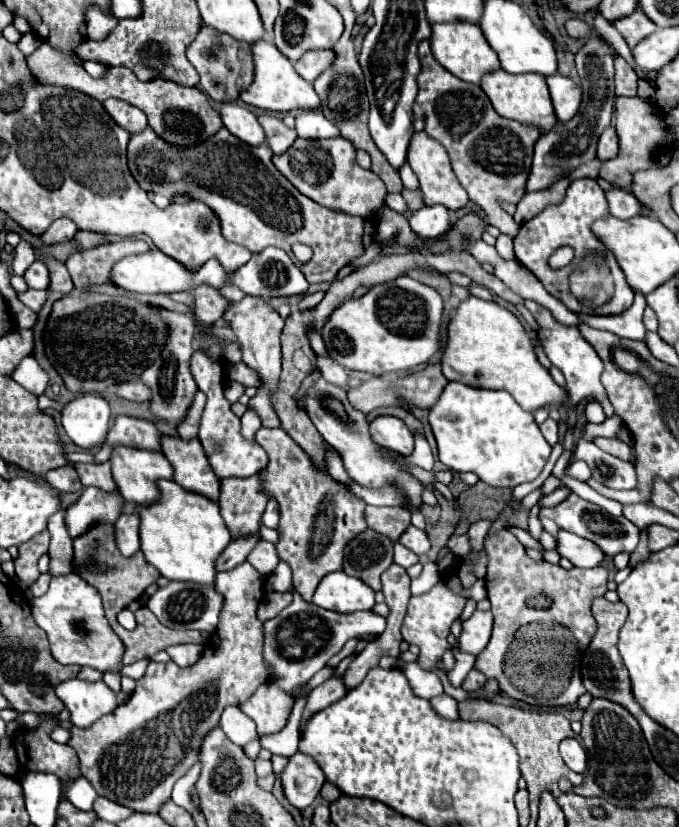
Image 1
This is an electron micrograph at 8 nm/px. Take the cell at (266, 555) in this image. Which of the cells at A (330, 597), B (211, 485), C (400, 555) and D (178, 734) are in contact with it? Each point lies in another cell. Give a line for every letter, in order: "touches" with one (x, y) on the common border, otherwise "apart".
A: apart
B: apart
C: apart
D: touches (256, 570)

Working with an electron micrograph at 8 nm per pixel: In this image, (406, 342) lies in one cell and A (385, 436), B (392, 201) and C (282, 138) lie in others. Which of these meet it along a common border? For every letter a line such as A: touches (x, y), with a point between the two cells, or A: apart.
A: apart
B: apart
C: apart

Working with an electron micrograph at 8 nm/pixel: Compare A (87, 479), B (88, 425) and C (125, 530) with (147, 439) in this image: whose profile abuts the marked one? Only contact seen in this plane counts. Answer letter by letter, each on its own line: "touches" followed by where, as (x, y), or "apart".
A: touches (101, 463)
B: touches (105, 437)
C: apart

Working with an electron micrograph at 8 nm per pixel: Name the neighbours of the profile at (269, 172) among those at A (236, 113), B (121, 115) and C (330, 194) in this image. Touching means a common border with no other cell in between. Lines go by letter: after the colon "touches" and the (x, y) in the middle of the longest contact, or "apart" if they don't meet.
A: touches (241, 139)
B: touches (140, 131)
C: touches (308, 196)

